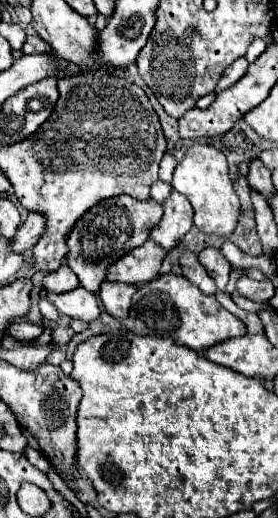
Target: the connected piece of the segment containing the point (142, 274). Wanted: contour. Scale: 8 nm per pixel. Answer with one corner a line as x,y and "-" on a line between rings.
147,240
143,246
133,248
127,256
121,256
117,262
113,262
107,268
105,280
139,286
139,284
159,276
163,258
165,258
165,252
161,252
161,248
157,248
157,244

